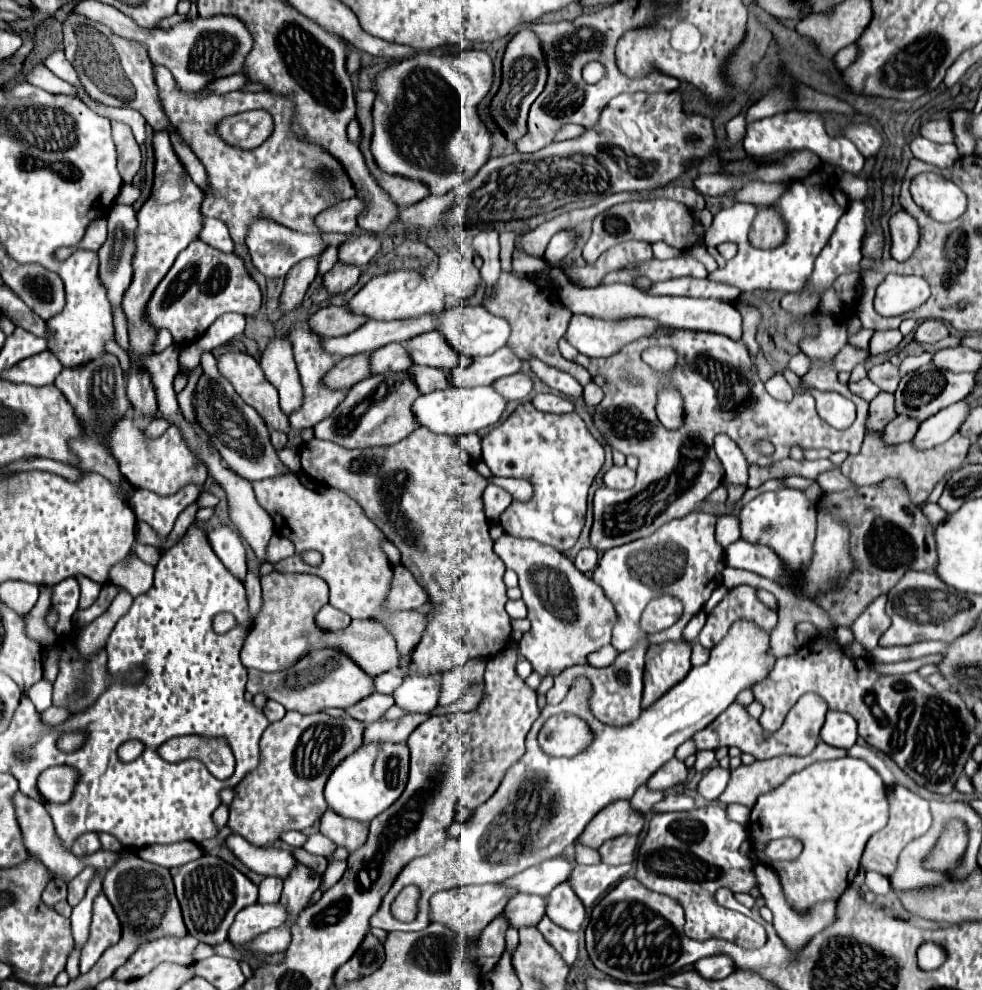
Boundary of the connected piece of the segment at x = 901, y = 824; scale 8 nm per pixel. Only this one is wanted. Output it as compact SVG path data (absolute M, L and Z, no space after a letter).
M888 787L888 801L890 801L890 821L888 825L878 831L876 835L872 835L872 839L868 841L866 845L866 851L862 855L862 867L864 869L876 869L878 873L886 875L886 877L892 877L896 867L898 867L898 857L902 853L902 849L922 837L926 833L926 829L930 829L930 813L928 813L928 807L926 807L926 801L918 795L914 795L912 791L908 791L906 787Z

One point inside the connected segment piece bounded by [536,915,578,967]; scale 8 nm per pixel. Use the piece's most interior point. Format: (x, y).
(565, 942)

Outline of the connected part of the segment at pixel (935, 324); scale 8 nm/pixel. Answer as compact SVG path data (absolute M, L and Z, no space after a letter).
M924 321L914 335L914 339L920 343L938 343L944 337L948 337L948 327L944 321Z

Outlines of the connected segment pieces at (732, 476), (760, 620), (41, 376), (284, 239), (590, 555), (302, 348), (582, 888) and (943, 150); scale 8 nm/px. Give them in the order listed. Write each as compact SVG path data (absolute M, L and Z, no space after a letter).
M718 435L714 439L714 451L724 465L724 471L726 471L724 481L734 483L734 485L746 485L748 483L748 463L740 447L732 439L728 439L728 435Z
M738 585L708 615L708 621L698 635L698 643L706 649L716 647L728 635L732 623L738 619L754 621L766 633L772 633L778 623L776 613L756 599L754 587Z
M44 351L40 355L32 355L28 359L20 361L16 367L4 371L2 379L42 387L42 385L50 385L60 371L62 371L60 359L56 359L56 355L52 355L52 351Z
M260 219L256 223L252 223L250 231L248 231L248 239L246 245L250 249L250 257L254 267L264 275L264 277L284 277L292 265L296 265L298 261L318 255L322 253L328 245L340 245L346 241L346 235L338 235L338 233L328 233L328 235L304 235L304 233L296 233L296 231L288 231L282 225L276 225L272 221Z
M592 547L582 549L582 551L576 555L576 561L574 561L576 569L582 571L582 573L594 571L594 569L596 569L596 563L598 563L598 553L596 553L596 549L592 549Z
M296 321L286 331L286 339L292 343L294 361L298 365L300 383L302 383L302 389L304 389L302 407L298 411L290 413L290 425L292 425L292 429L300 431L300 429L306 429L306 427L314 427L316 423L320 423L322 419L326 419L328 415L332 415L332 411L342 403L342 399L348 393L348 389L330 389L328 385L324 385L324 375L336 365L336 357L328 355L328 351L324 351L320 335L316 335L306 321Z
M576 865L568 883L574 893L582 899L586 907L594 907L598 899L606 895L606 891L616 885L620 879L632 873L632 865Z
M922 145L922 149L914 149L914 157L944 169L944 167L952 167L952 163L956 161L956 147L954 145Z

